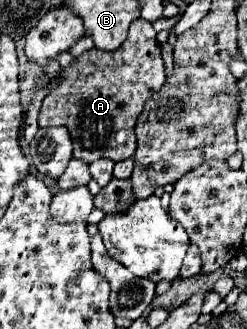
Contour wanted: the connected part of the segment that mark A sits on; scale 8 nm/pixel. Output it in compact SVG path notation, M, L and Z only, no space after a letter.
M145 19L133 21L129 35L125 43L117 51L101 51L101 49L91 49L83 53L75 63L65 69L61 77L61 85L53 91L47 93L41 105L39 113L39 127L67 127L69 135L73 139L73 157L93 163L97 159L111 159L111 161L123 161L133 157L137 141L135 141L135 123L137 117L143 111L145 101L161 89L165 81L165 69L163 69L163 59L161 59L161 45L155 39L155 29L151 23L145 23Z

